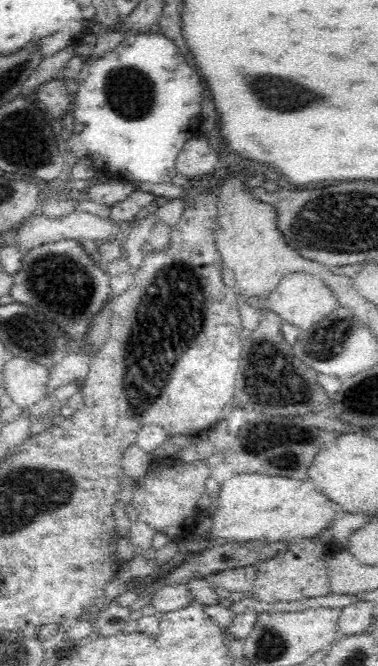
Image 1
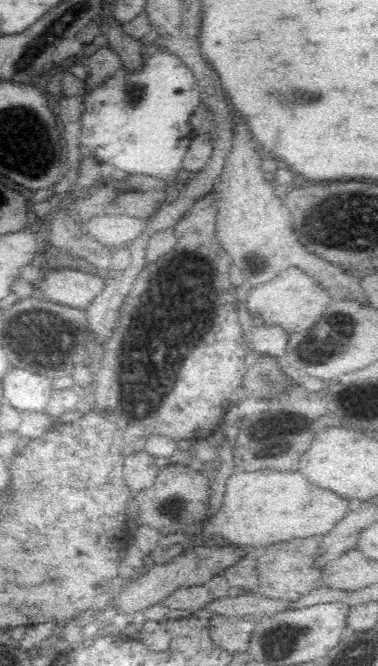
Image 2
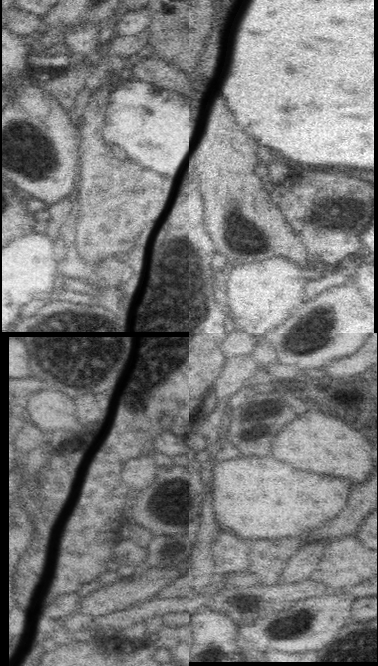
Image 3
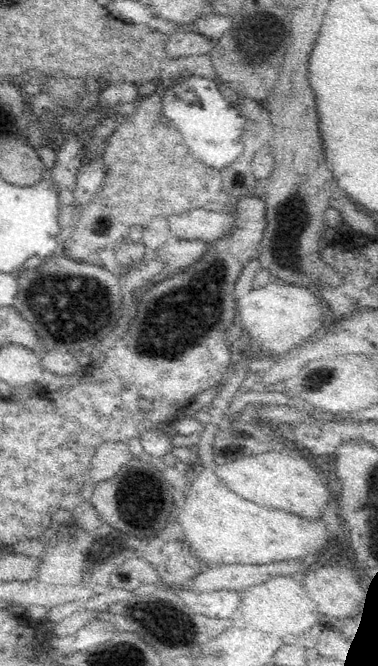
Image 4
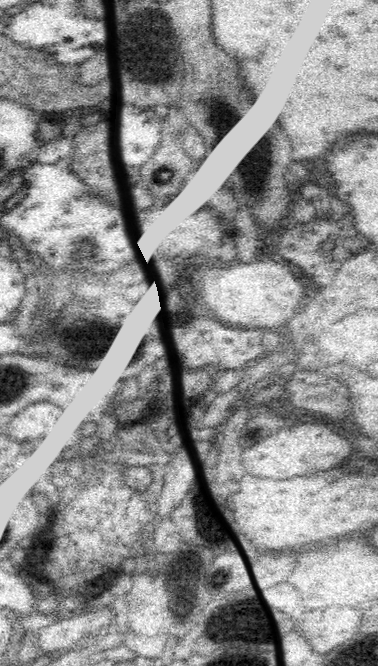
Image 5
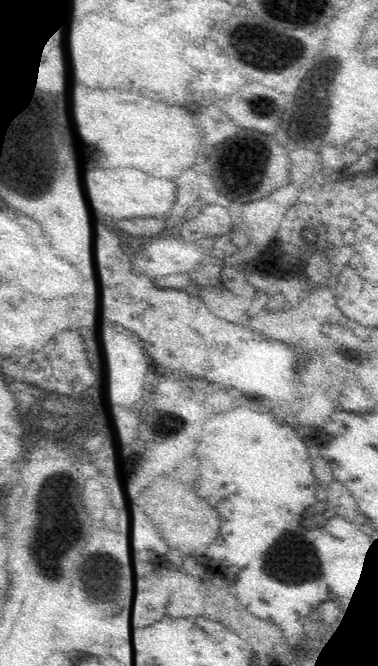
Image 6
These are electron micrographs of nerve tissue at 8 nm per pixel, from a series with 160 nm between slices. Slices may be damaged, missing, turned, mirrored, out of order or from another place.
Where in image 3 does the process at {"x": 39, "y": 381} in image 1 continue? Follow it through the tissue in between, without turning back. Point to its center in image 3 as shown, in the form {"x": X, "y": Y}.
{"x": 51, "y": 410}

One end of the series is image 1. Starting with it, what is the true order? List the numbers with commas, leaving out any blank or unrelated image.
1, 2, 3, 4, 5, 6

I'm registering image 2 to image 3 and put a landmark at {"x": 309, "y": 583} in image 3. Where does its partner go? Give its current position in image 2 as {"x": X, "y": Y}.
{"x": 318, "y": 591}

